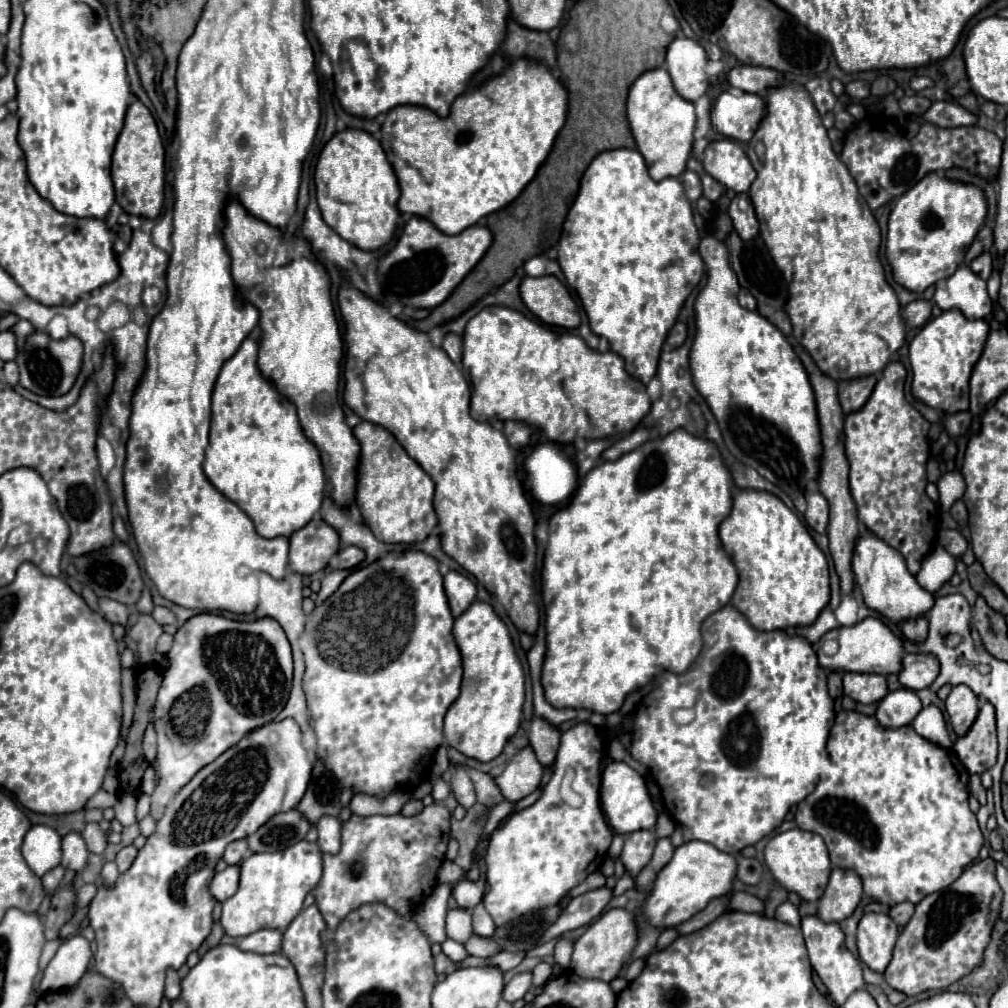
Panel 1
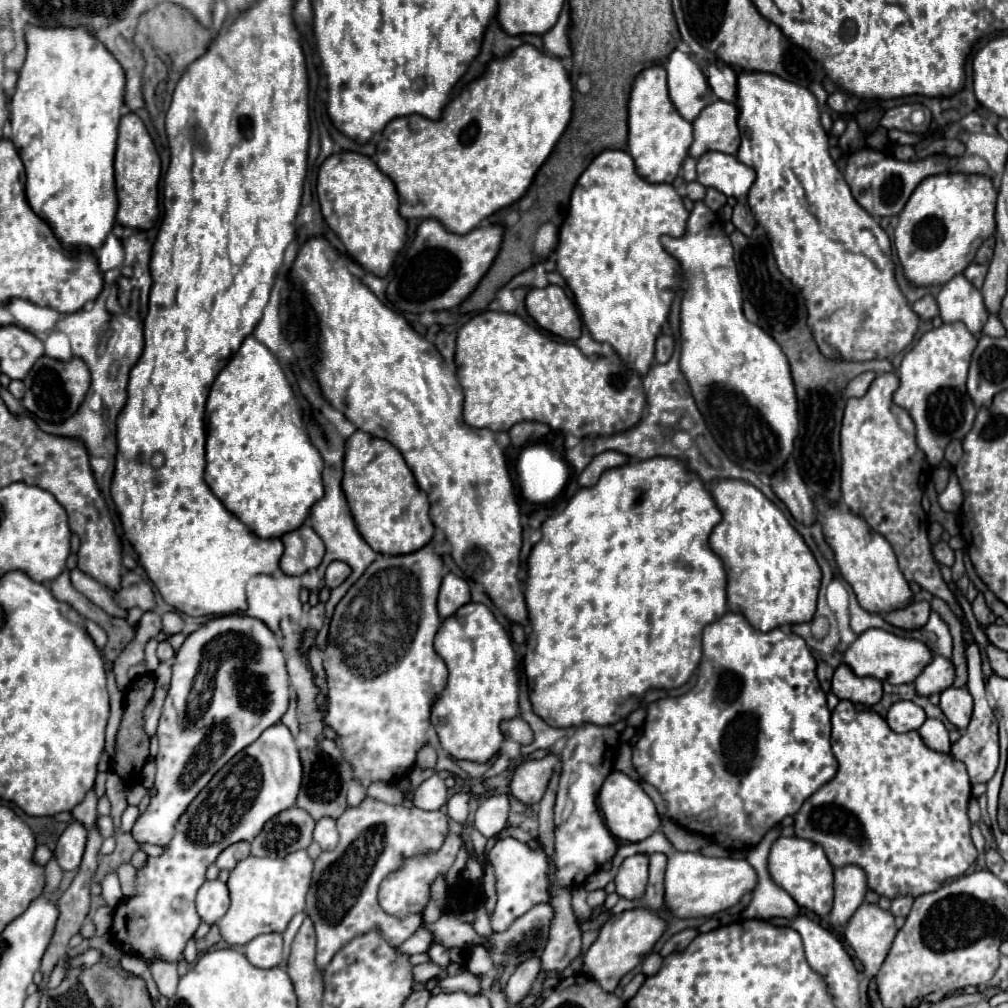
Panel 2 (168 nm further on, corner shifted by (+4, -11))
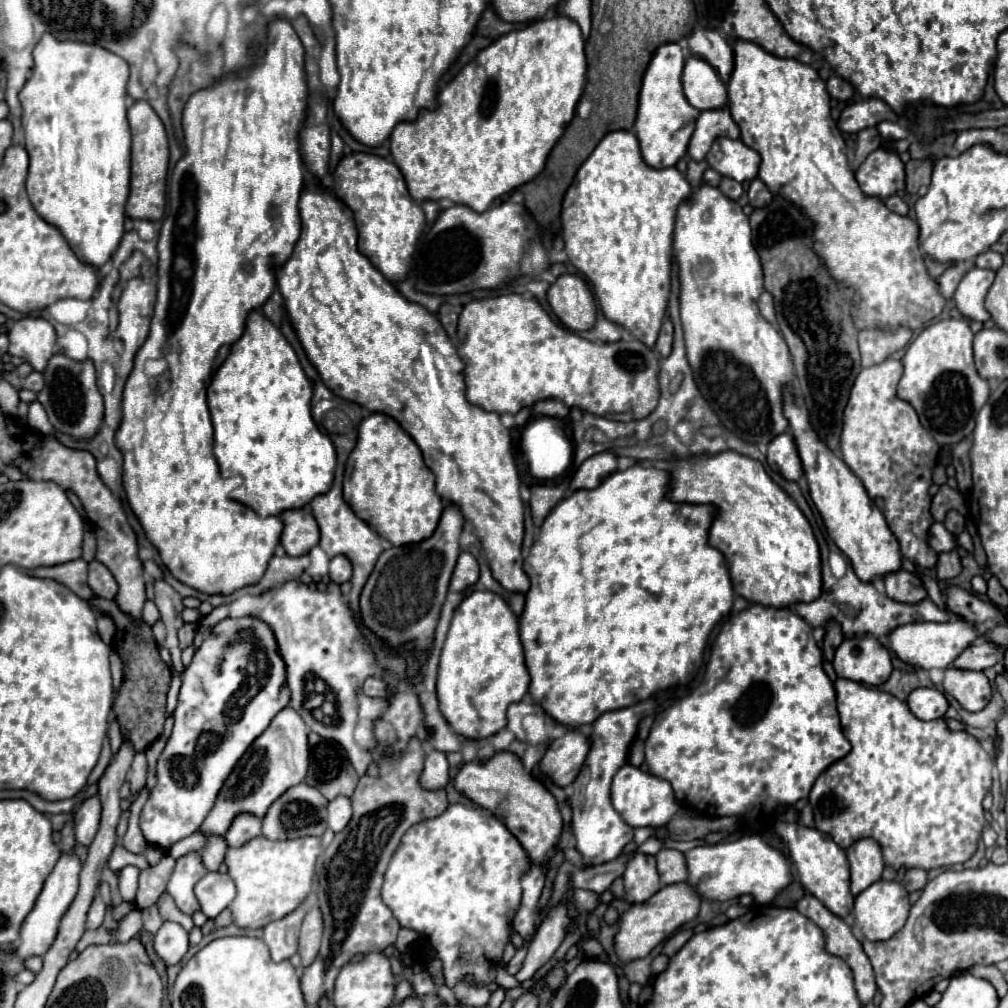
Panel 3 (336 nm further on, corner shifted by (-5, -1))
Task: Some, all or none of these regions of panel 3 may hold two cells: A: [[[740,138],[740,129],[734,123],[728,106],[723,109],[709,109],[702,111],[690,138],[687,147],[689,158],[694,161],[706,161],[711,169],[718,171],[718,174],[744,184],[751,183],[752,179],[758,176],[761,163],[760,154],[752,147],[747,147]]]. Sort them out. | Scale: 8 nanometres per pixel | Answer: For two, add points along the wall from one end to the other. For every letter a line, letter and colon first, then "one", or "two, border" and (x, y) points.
A: two, border (738, 138), (719, 136), (711, 144), (705, 154), (705, 159)

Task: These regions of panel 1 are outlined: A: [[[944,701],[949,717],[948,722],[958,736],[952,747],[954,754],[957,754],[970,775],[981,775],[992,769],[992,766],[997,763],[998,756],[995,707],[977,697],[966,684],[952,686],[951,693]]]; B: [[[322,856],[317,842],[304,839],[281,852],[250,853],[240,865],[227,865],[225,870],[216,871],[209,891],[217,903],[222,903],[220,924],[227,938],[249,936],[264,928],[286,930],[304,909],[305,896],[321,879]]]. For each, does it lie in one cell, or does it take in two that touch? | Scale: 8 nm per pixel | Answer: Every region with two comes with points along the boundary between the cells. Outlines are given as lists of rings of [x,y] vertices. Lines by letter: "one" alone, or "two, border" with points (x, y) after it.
A: two, border (981, 700), (972, 723), (965, 733), (958, 737)
B: two, border (239, 865), (239, 879), (236, 892), (221, 902)

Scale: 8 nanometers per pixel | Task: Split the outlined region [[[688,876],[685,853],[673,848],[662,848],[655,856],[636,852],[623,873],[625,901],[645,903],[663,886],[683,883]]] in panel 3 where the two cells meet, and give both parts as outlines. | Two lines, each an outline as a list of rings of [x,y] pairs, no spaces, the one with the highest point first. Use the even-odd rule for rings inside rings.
[[[662,848],[655,855],[655,860],[661,885],[673,885],[673,883],[687,881],[689,873],[685,853],[673,848]]]
[[[636,852],[630,857],[625,873],[623,873],[625,886],[625,901],[630,904],[645,903],[660,891],[660,884],[655,856]]]

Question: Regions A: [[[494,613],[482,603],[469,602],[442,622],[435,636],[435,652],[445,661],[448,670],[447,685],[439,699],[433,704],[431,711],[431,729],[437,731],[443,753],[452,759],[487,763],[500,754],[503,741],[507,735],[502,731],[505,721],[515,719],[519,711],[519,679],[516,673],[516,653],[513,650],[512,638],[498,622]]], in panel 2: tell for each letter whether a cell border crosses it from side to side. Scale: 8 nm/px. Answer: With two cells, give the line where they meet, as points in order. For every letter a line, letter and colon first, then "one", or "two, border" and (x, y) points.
A: one

